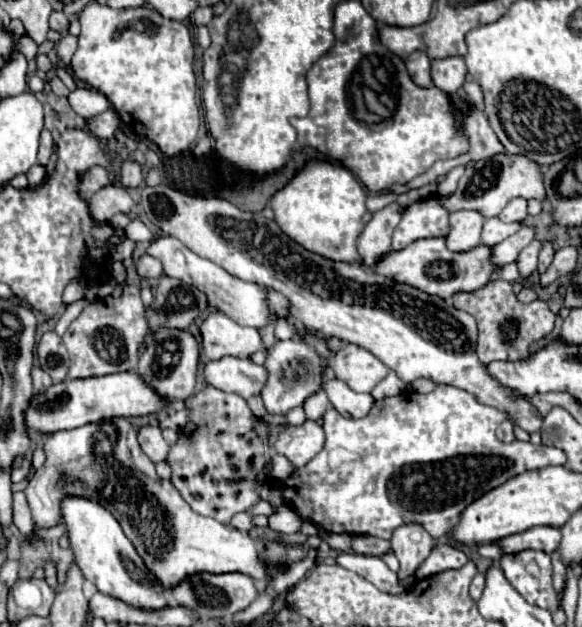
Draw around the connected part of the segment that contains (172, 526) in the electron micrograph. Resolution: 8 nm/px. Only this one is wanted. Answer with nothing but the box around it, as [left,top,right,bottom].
[25,419,287,591]

